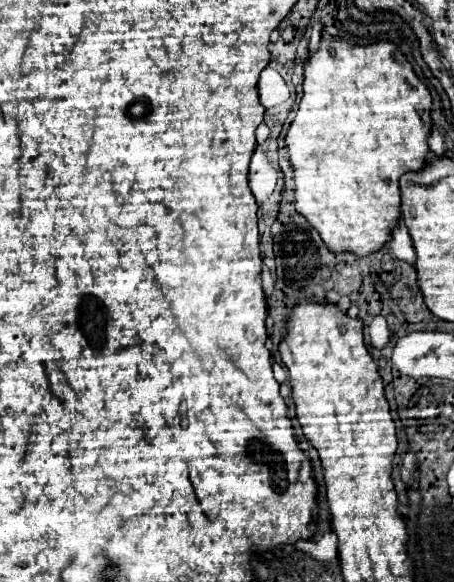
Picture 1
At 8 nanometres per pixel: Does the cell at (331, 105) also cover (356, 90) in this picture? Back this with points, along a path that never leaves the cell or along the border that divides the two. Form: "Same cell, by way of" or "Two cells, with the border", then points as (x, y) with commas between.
Same cell, by way of (339, 99)

